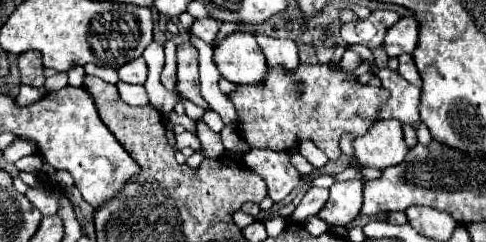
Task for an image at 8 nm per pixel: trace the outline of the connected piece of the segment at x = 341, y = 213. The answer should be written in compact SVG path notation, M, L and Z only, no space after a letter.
M362 180L336 182L330 188L330 198L318 212L318 216L332 226L348 226L352 220L360 216L362 190L364 190Z

